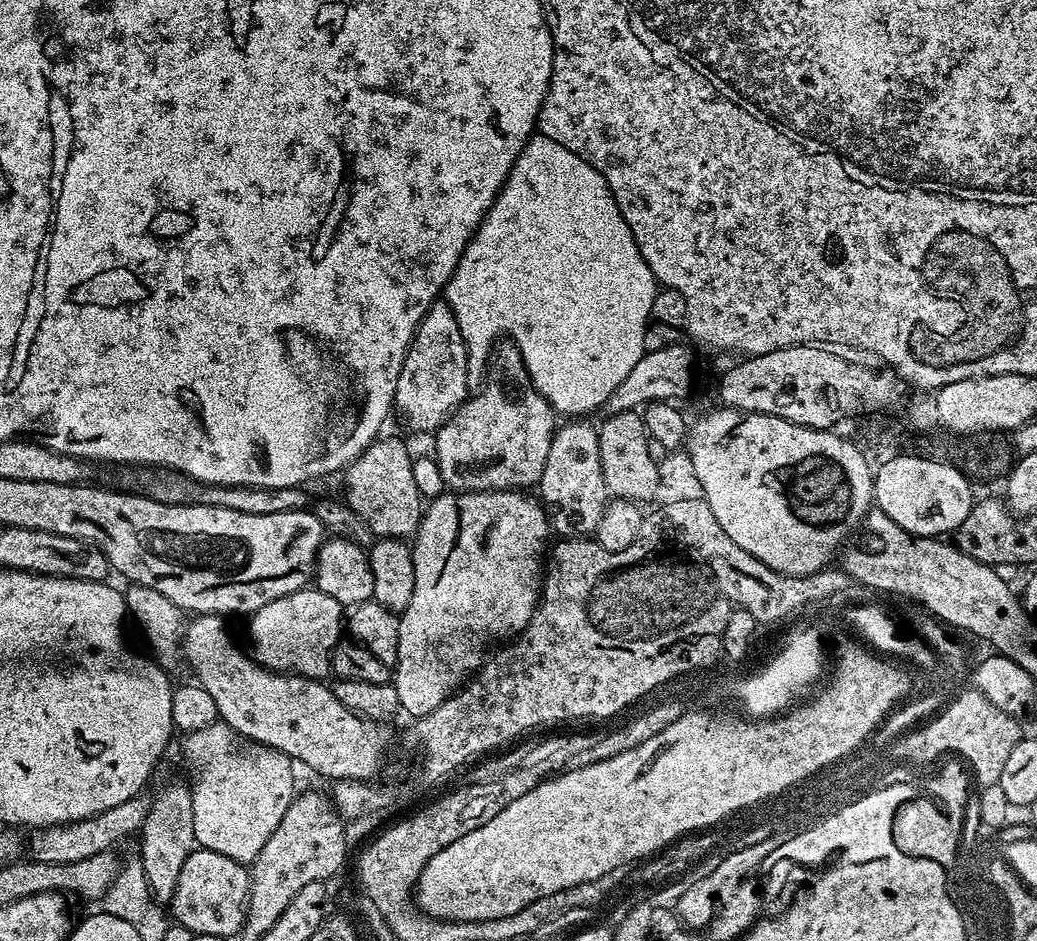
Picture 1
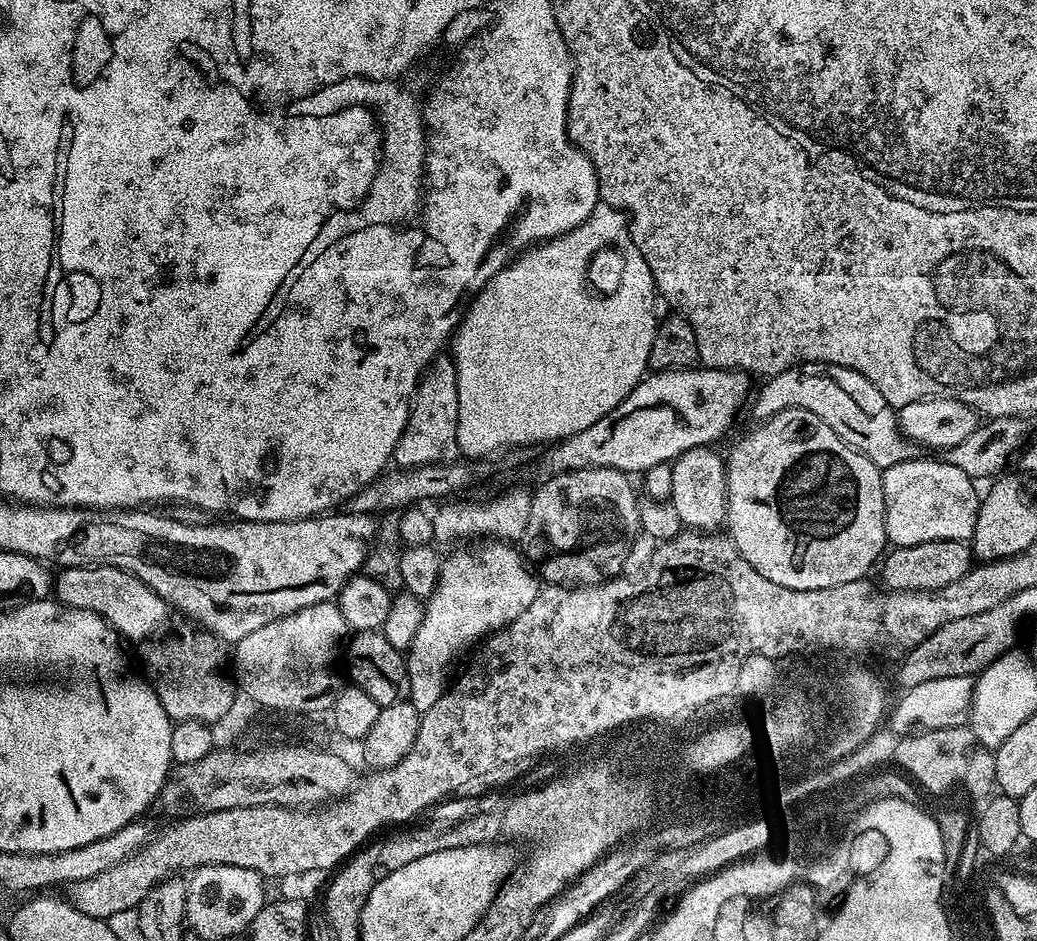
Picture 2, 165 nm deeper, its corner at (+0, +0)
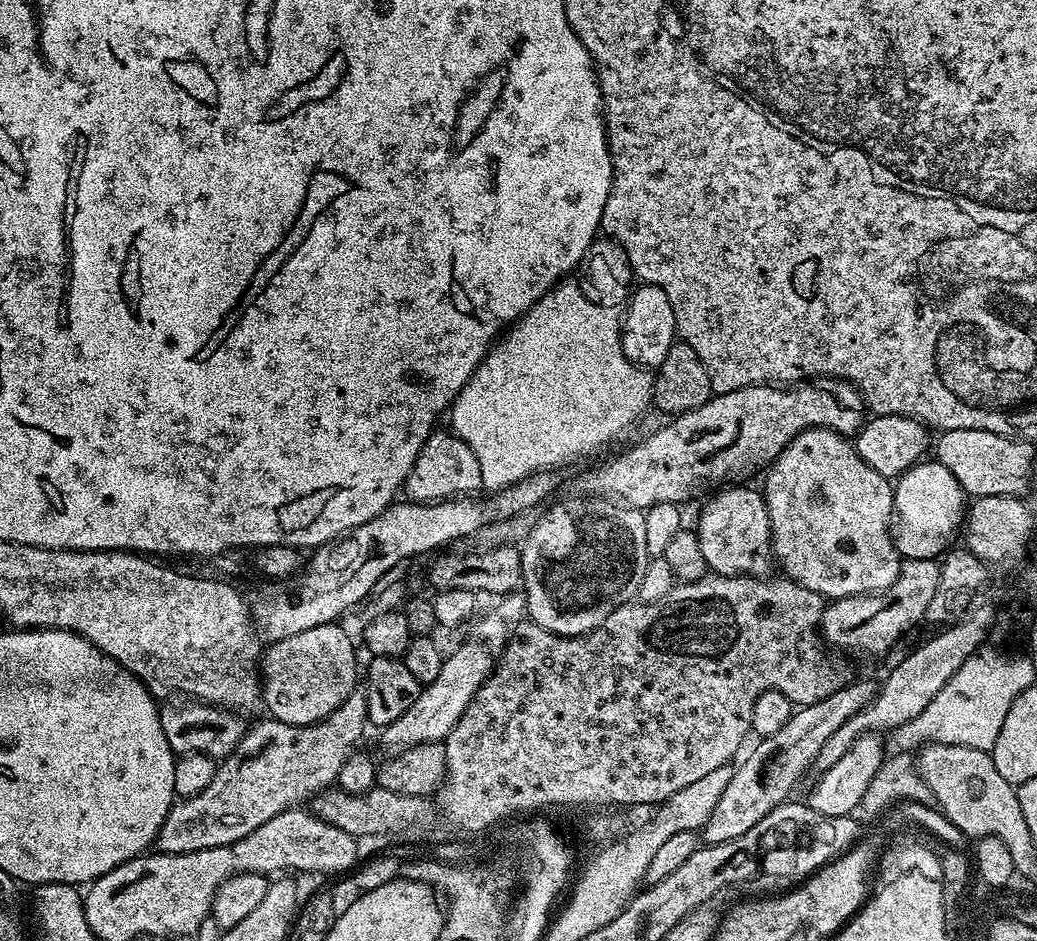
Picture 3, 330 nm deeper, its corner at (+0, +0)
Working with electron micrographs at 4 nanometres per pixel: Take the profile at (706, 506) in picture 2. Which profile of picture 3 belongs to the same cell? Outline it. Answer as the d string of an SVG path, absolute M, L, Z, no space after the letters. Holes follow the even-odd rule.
M724 488L717 496L708 500L708 505L700 512L700 521L694 531L702 558L706 558L709 569L718 576L758 576L767 577L774 568L772 551L772 527L768 508L763 495L752 488Z

